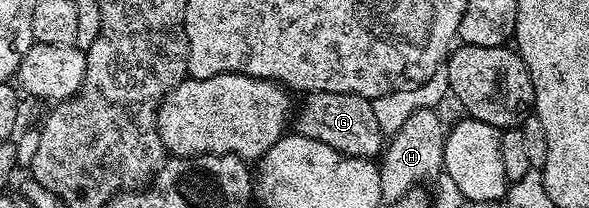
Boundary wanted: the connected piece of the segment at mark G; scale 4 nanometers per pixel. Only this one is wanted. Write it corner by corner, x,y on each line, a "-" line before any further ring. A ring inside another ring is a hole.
312,92
302,97
303,105
298,105
293,116
293,128
305,138
325,142
346,156
369,160
378,157
385,147
385,137
381,126
377,126
377,117
373,115
370,100
357,94
340,92

